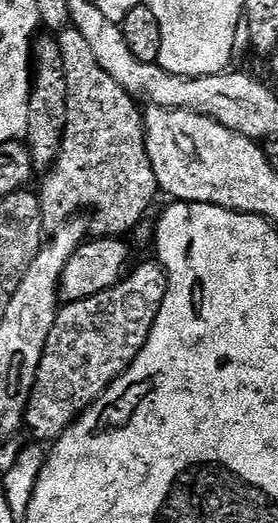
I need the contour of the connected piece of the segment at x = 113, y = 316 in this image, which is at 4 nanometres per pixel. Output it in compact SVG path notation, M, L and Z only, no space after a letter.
M158 262L140 264L131 269L124 279L110 290L94 298L82 298L73 304L64 304L56 313L54 330L46 338L46 350L38 366L36 385L28 403L27 431L32 431L37 441L55 442L67 432L78 417L101 396L110 385L132 365L134 358L146 346L150 330L162 310L162 302L168 293L168 274Z

